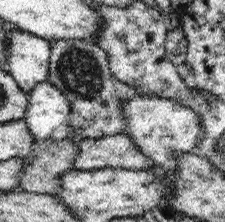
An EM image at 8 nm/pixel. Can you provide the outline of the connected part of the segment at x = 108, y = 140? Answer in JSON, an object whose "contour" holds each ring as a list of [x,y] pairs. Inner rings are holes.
{"contour":[[[125,133],[83,138],[77,142],[79,152],[73,160],[73,170],[113,169],[151,169],[155,161],[145,157],[137,143]]]}

